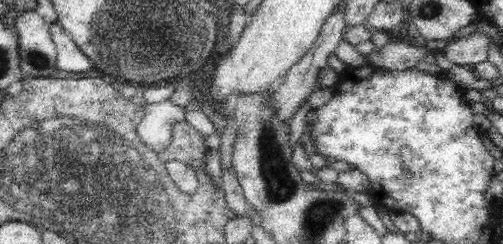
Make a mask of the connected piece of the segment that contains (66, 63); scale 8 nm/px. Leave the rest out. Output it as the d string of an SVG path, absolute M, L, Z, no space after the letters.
M59 22L50 26L50 36L56 47L56 69L67 73L83 73L91 69L92 63L76 46L71 36L61 27Z

